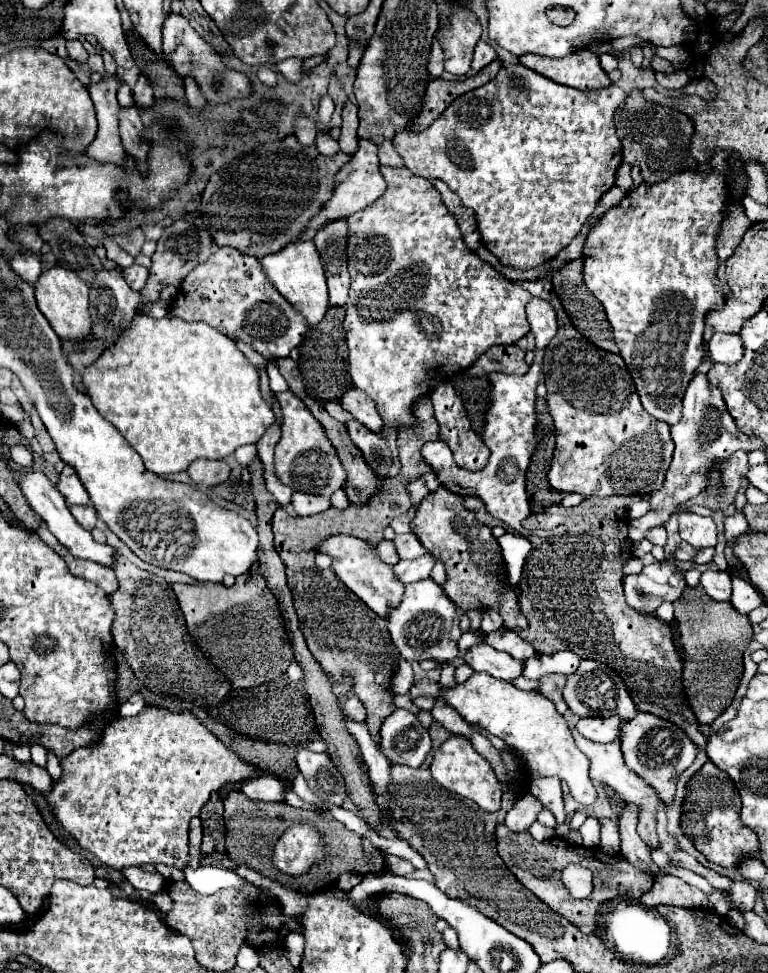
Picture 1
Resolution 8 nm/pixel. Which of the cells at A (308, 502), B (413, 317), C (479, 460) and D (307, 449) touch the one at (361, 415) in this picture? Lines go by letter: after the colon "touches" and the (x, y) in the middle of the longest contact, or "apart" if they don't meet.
A: apart
B: touches (373, 401)
C: apart
D: apart

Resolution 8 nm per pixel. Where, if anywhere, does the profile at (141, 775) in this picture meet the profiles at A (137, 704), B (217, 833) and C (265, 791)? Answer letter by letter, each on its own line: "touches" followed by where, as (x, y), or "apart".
A: touches (131, 716)
B: touches (205, 803)
C: touches (249, 778)

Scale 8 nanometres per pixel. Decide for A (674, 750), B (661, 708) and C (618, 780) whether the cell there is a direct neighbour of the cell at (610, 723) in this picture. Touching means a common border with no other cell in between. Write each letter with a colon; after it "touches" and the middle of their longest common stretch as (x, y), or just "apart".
A: touches (621, 730)
B: apart
C: touches (591, 740)

